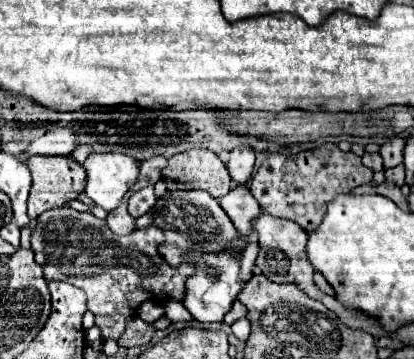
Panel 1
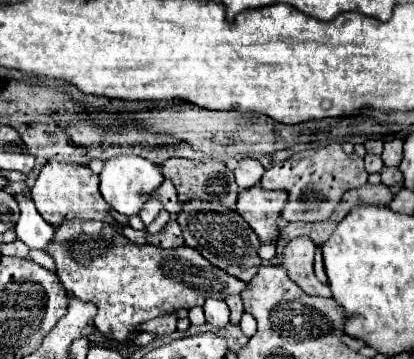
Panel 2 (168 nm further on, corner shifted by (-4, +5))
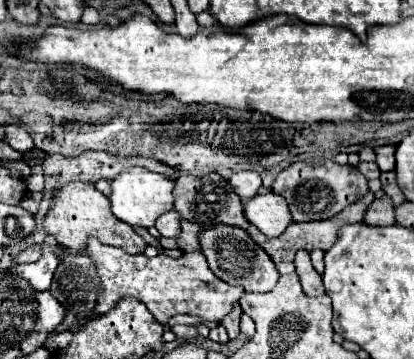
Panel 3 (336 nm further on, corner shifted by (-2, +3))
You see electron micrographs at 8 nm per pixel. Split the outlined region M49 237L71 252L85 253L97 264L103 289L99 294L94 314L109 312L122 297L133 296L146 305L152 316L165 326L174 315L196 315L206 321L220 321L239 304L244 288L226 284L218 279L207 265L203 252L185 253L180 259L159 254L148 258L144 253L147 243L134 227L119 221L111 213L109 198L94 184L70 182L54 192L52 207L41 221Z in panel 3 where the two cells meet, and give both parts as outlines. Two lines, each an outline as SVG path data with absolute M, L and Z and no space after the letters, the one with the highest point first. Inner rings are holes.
M70 182L59 187L54 192L48 215L41 223L49 237L71 252L85 253L91 238L103 245L123 249L128 254L143 254L147 246L146 241L134 231L134 227L119 221L111 213L109 198L100 193L94 184L86 182Z
M91 238L85 254L97 264L97 273L103 286L94 314L109 312L122 297L133 296L146 305L162 326L181 313L220 324L232 312L234 305L239 304L245 292L244 288L228 285L218 279L207 265L203 252L188 252L180 259L162 253L149 259L145 254L128 254L123 249L103 245Z

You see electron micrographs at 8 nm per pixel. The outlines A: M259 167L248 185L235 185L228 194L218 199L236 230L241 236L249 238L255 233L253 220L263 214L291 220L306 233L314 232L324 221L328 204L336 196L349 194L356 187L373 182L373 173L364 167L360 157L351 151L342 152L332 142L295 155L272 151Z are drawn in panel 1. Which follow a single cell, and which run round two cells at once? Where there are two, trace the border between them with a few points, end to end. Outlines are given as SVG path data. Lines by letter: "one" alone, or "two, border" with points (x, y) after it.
A: two, border (248, 185), (249, 191), (261, 207), (263, 213)

